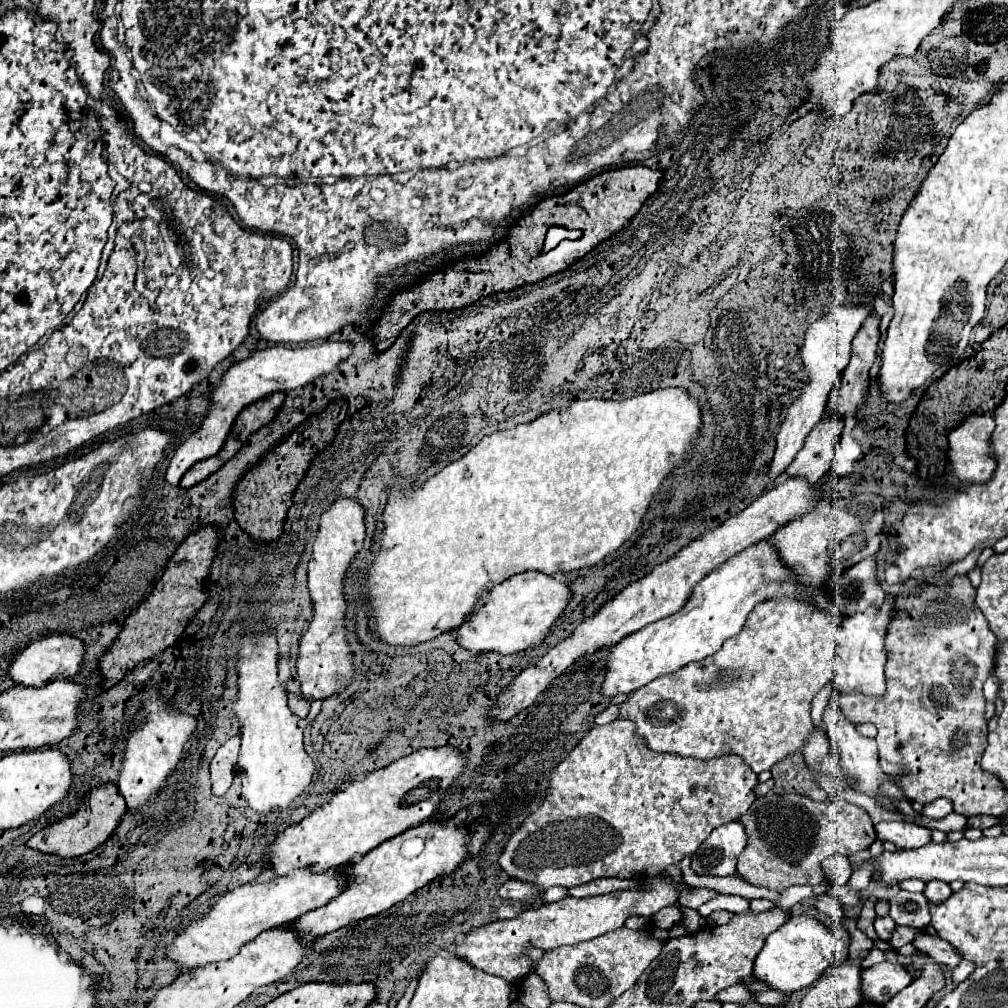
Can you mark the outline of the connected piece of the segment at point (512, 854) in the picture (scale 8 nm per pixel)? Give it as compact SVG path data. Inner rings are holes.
M613 720L607 726L594 727L569 752L569 756L555 768L555 772L549 778L549 788L547 788L547 794L545 794L541 806L521 822L521 826L509 838L509 842L505 844L505 848L499 856L499 868L503 872L507 872L509 878L515 878L521 882L531 882L531 884L539 886L541 890L551 888L551 886L573 888L573 886L597 880L601 876L603 878L649 878L649 876L663 872L671 864L679 864L683 856L693 854L701 846L701 842L711 834L713 828L733 822L749 810L751 802L755 800L753 788L757 786L757 774L751 772L751 768L741 758L721 756L721 758L713 758L713 760L697 760L697 758L681 758L677 754L655 754L633 732L635 732L635 726L629 720Z

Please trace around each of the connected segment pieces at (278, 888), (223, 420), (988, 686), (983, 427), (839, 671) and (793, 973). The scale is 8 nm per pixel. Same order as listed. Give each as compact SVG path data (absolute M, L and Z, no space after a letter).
M341 868L319 874L313 870L293 870L281 878L273 878L267 882L243 884L217 898L203 916L191 920L183 928L183 932L175 936L175 940L165 948L165 954L179 966L181 974L197 966L227 960L235 956L245 942L251 942L255 934L293 922L301 914L323 906L323 902L329 902L339 892L343 892L345 884L347 880Z
M325 342L321 346L303 346L303 348L271 346L271 348L255 350L249 358L235 362L229 370L223 372L221 382L209 392L209 408L207 408L205 418L203 418L201 426L197 428L197 432L189 434L181 442L181 446L175 450L175 454L167 466L167 472L165 472L165 482L171 486L177 486L181 476L195 462L215 456L221 450L237 414L245 406L257 402L273 392L289 392L289 390L301 388L301 386L313 382L315 378L333 372L337 368L337 364L341 360L345 360L349 354L351 354L349 342Z
M993 674L987 678L983 692L985 692L985 700L987 700L987 702L995 702L995 696L997 696L997 692L999 692L999 682L995 680Z
M991 414L965 418L951 434L947 458L953 474L967 482L987 482L993 476L995 460L989 454L989 436L995 428Z
M885 596L883 606L869 606L865 612L857 612L845 618L837 634L837 656L833 660L833 686L845 692L863 692L869 696L881 696L885 692L885 664L889 650L885 646L887 626L895 616L895 596Z
M791 916L779 930L771 932L765 946L753 962L753 976L765 982L771 990L779 990L785 996L811 986L821 974L847 952L847 942L841 942L829 928L809 916Z

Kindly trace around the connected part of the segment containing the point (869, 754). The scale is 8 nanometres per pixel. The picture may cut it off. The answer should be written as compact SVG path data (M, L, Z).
M833 694L823 710L823 722L827 726L827 736L829 736L829 742L831 742L831 752L835 756L839 756L843 760L843 766L847 770L849 776L855 776L859 778L859 784L857 784L857 790L877 798L883 806L887 808L893 808L893 800L903 800L903 794L901 794L901 788L895 784L895 780L891 780L887 774L881 772L879 768L879 756L877 756L877 744L875 744L875 738L865 738L857 732L855 724L851 720L847 720L847 716L843 714L843 708L839 706L839 700L837 700L837 694Z

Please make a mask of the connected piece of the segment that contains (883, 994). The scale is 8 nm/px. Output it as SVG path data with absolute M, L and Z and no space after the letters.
M875 964L861 972L861 994L871 1002L889 1002L899 990L913 982L911 972L901 964Z

